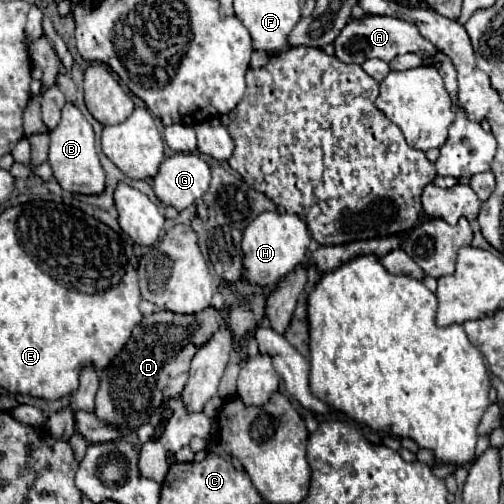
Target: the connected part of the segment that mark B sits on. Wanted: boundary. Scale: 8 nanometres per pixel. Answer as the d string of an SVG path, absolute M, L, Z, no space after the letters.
M67 102L61 112L61 122L55 130L49 134L49 164L53 166L53 174L63 190L77 192L77 194L99 194L105 190L105 174L99 164L99 156L95 150L95 138L93 128L89 120L83 116L83 112Z

